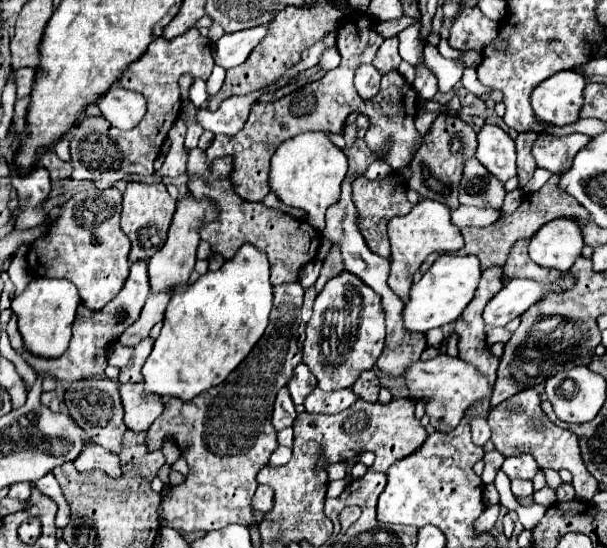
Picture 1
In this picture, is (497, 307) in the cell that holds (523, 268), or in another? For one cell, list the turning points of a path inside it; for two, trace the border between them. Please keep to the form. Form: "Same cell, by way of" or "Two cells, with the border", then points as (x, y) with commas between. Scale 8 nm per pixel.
Two cells, with the border (503, 283), (507, 284), (514, 278), (527, 278), (540, 282), (541, 285), (548, 286), (549, 289)

